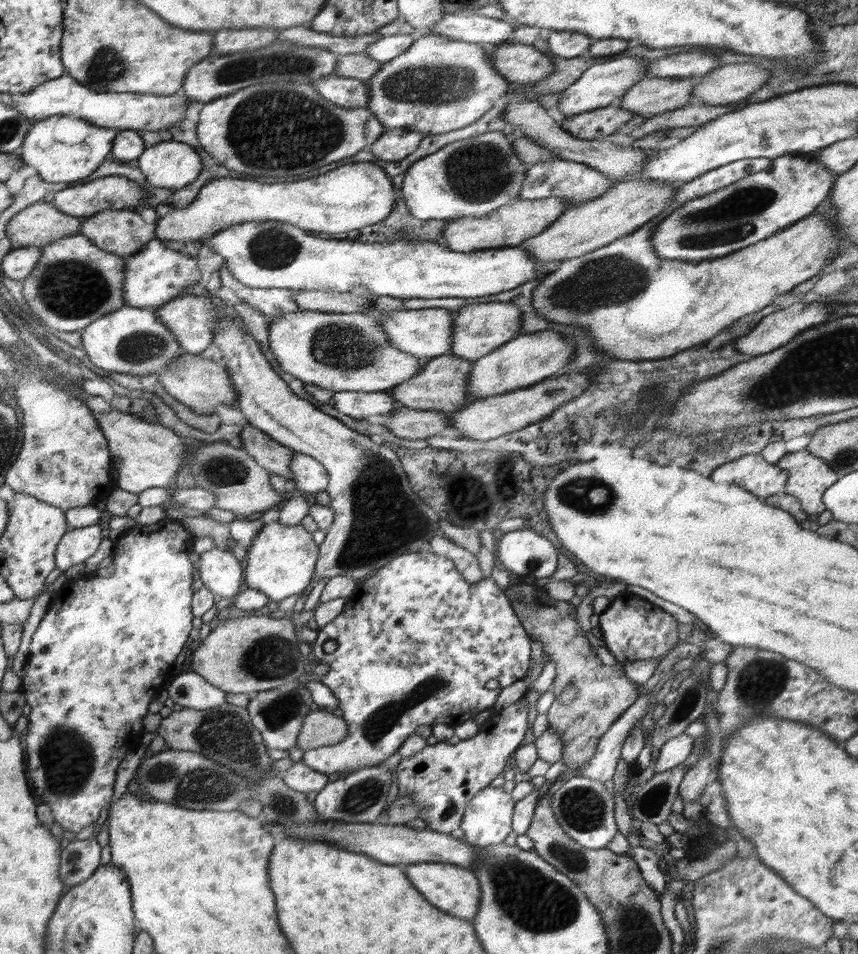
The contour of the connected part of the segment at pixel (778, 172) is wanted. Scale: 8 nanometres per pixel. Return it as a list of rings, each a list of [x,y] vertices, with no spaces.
[[[806,154],[785,155],[771,159],[770,164],[757,173],[744,176],[744,178],[724,186],[712,193],[692,199],[680,209],[674,210],[666,216],[652,233],[652,250],[658,258],[664,260],[688,260],[688,262],[700,262],[732,254],[737,250],[752,246],[760,240],[766,240],[770,234],[780,232],[782,228],[788,228],[798,221],[802,221],[812,215],[822,200],[830,194],[838,174],[830,172],[830,168],[822,166],[822,162],[816,162],[807,158]]]

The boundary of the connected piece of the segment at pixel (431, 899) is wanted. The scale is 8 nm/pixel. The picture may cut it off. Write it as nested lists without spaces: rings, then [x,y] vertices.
[[[416,862],[403,867],[405,867],[404,872],[408,880],[429,904],[451,916],[465,918],[469,922],[473,921],[479,904],[480,884],[472,870],[452,863],[435,862]]]

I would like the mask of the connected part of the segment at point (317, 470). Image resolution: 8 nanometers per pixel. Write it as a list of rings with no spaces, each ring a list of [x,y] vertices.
[[[295,452],[294,459],[290,462],[290,471],[295,474],[293,494],[310,499],[315,494],[326,491],[329,484],[328,472],[314,458]]]

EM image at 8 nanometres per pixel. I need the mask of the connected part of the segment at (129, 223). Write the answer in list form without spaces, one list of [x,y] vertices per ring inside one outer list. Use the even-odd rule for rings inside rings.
[[[104,210],[84,218],[80,233],[102,250],[127,257],[156,238],[156,228],[154,222],[144,221],[134,210]]]

